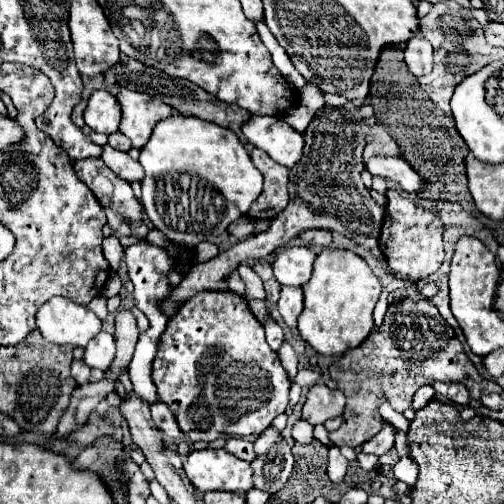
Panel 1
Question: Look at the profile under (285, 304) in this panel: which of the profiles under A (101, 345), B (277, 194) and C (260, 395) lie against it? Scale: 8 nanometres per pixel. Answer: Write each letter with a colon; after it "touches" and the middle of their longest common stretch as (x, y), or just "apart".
A: apart
B: apart
C: apart

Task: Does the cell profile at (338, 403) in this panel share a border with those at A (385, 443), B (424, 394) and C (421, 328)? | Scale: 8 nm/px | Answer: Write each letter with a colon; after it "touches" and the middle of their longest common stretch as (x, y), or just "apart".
A: apart
B: apart
C: touches (344, 397)

